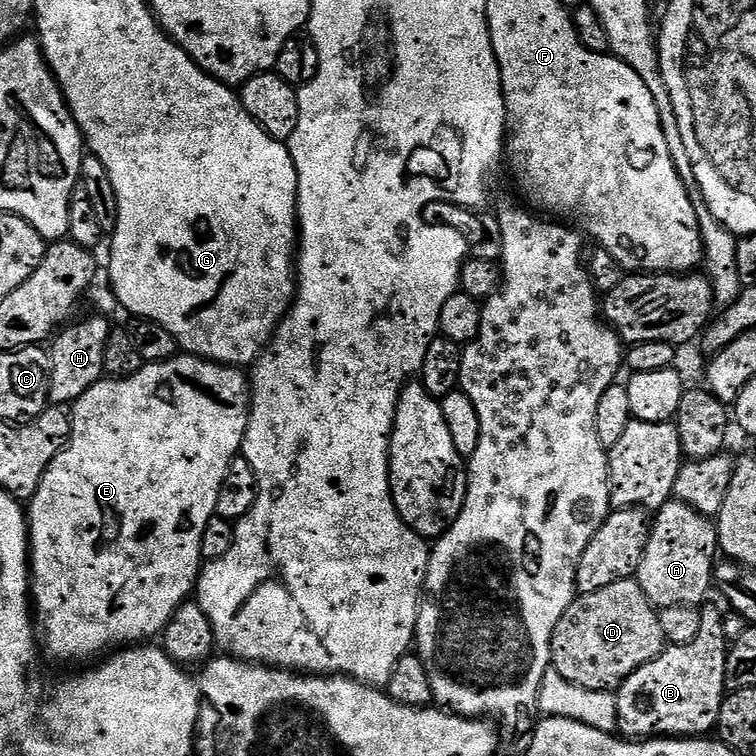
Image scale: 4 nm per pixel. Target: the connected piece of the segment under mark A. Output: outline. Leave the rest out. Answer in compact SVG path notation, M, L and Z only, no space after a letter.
M673 498L655 513L650 542L646 542L646 554L642 554L642 566L638 566L634 579L658 610L694 608L709 599L708 591L714 588L717 563L715 523L688 504Z

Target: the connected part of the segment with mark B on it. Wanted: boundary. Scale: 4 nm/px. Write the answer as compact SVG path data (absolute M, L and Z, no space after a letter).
M712 602L700 608L702 630L698 630L698 638L686 646L673 644L665 647L658 658L646 662L622 686L616 689L616 705L618 706L619 735L624 738L700 738L711 733L718 722L718 710L722 710L722 702L726 695L726 658L730 642L726 638L724 612L716 609Z

